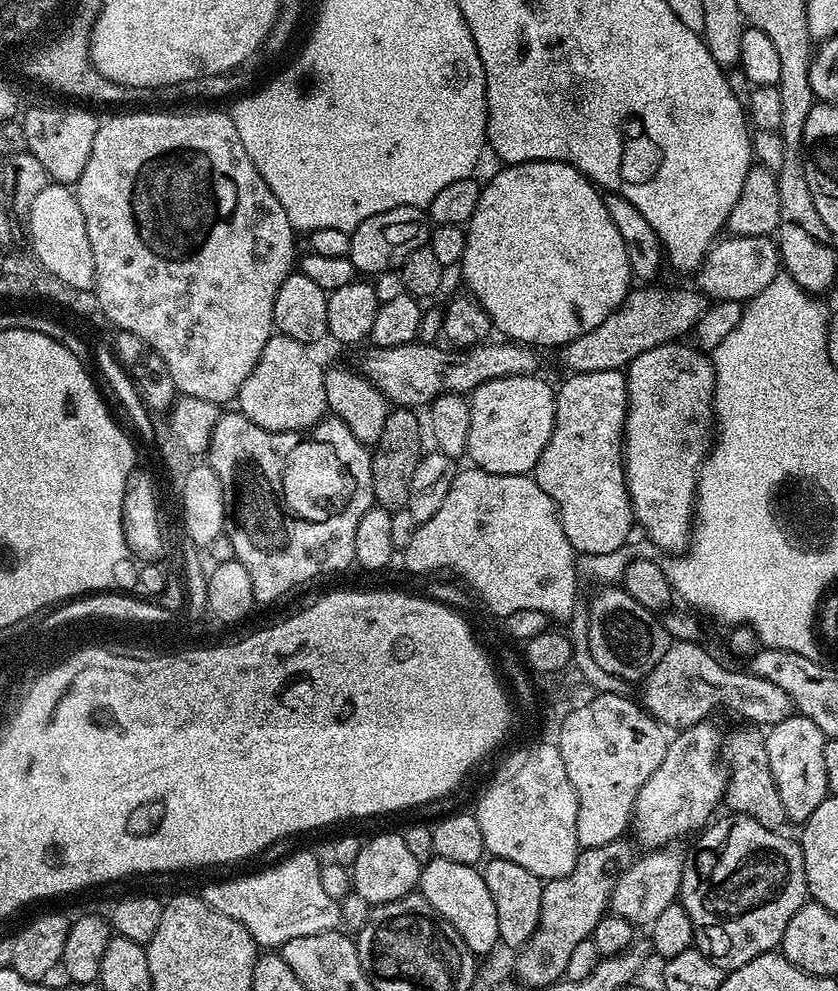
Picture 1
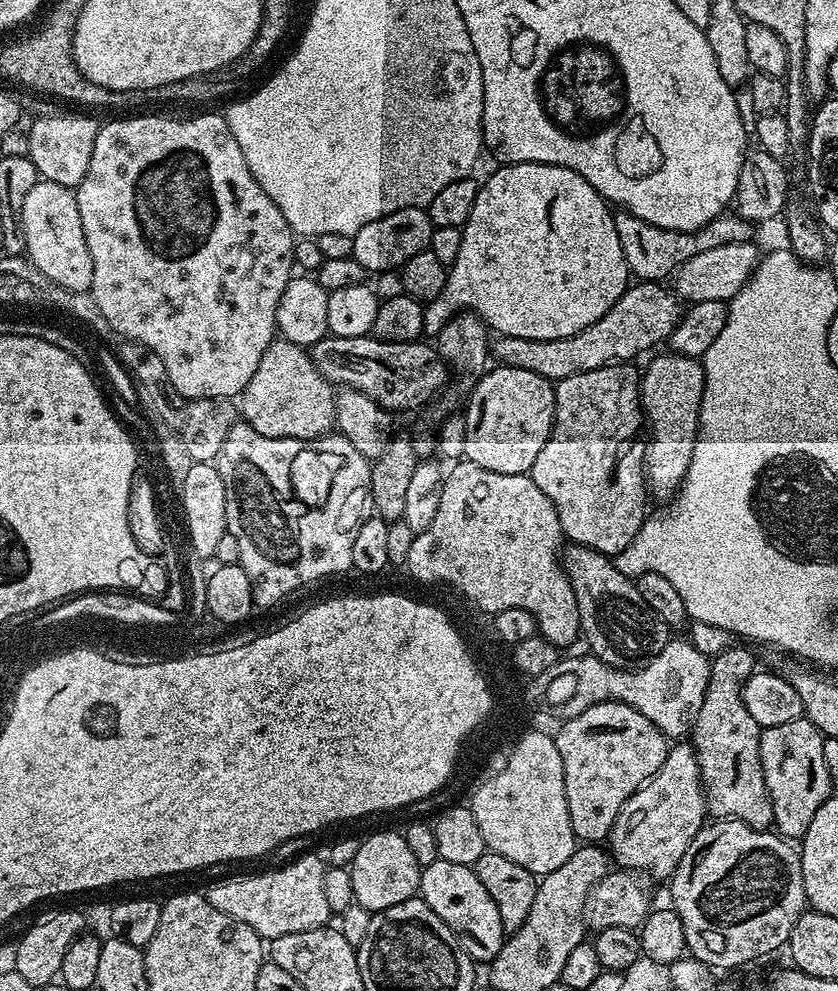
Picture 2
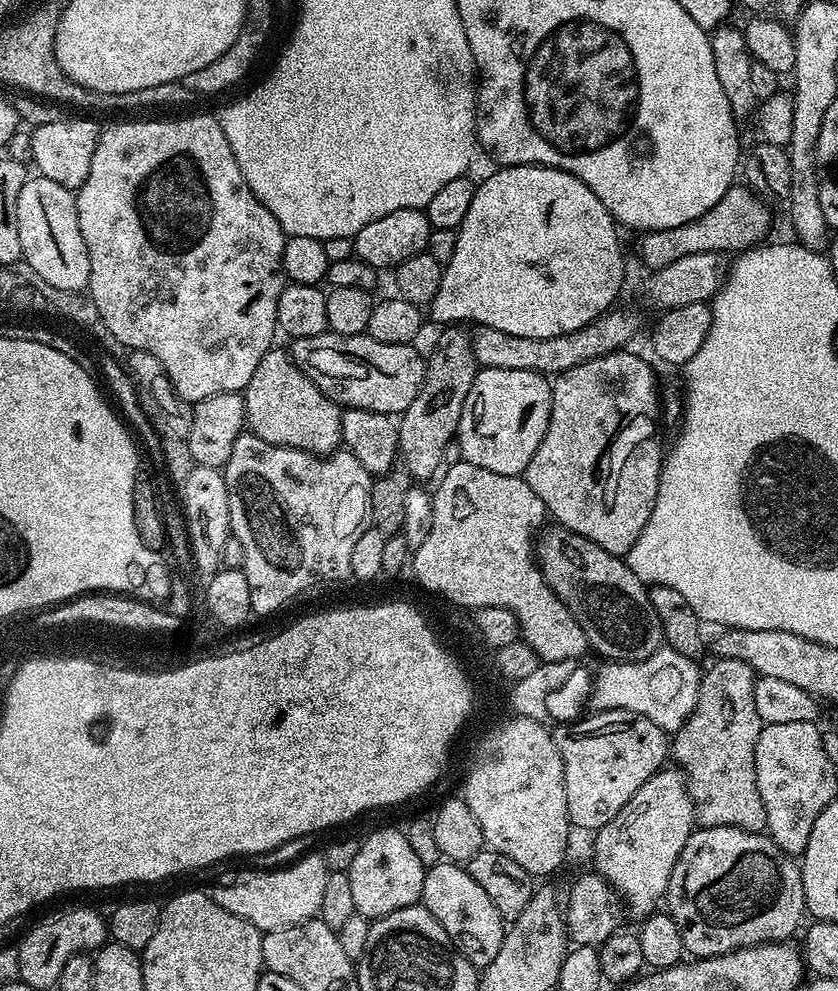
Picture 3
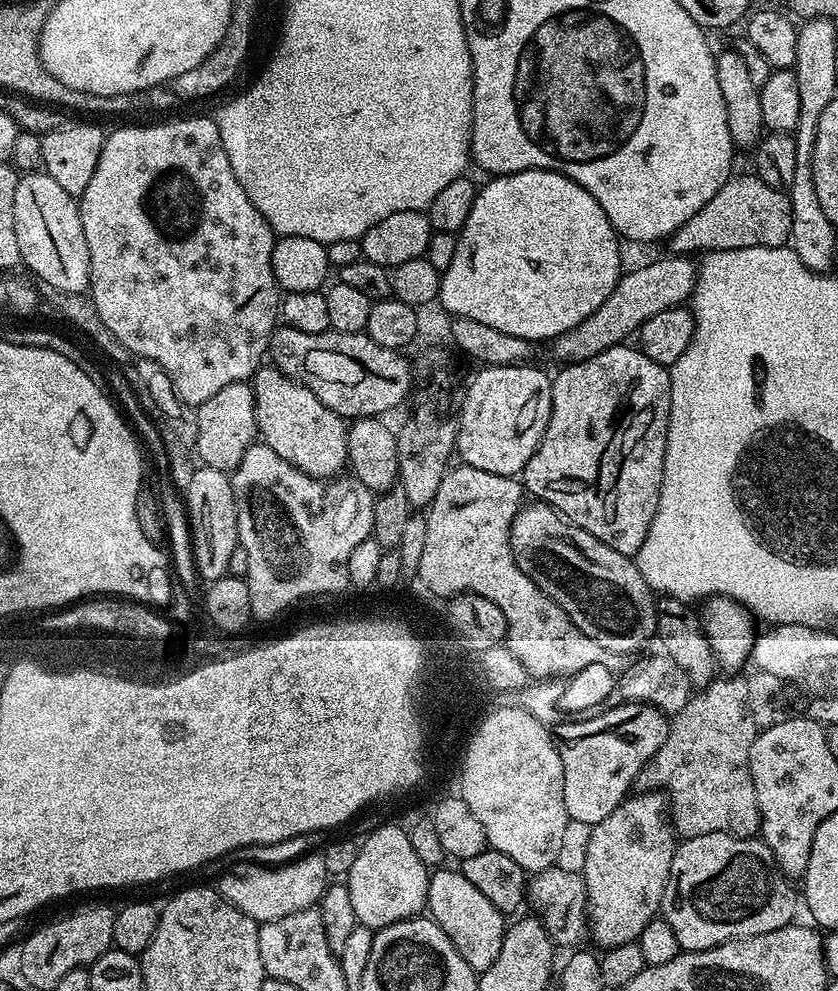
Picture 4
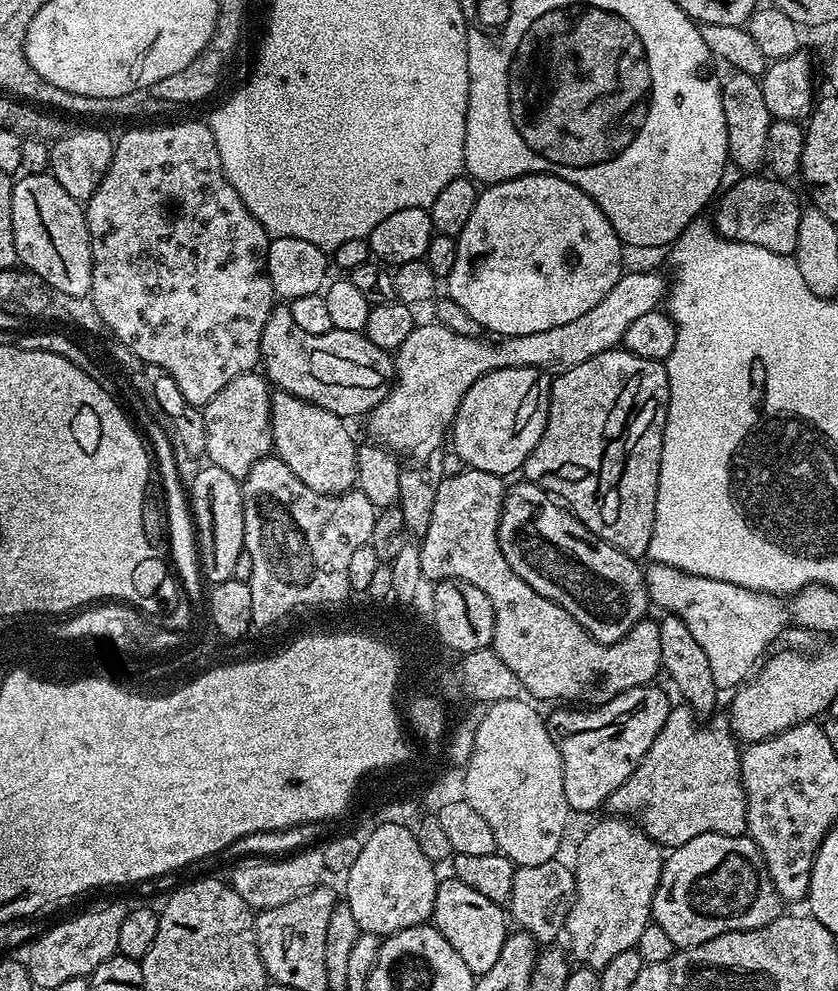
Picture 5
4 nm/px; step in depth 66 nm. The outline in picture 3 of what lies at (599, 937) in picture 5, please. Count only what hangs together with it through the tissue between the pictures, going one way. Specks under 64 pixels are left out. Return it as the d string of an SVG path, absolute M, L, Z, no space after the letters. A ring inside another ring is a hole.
M665 766L636 791L606 826L595 829L595 871L612 885L631 915L633 912L636 918L651 916L661 907L668 895L670 874L674 874L674 866L697 824L684 773L679 767Z

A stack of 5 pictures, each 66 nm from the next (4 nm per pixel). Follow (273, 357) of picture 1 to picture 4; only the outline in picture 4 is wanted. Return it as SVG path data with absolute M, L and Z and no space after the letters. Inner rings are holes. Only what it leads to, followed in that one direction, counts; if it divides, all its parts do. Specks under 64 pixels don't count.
M261 366L250 381L256 407L256 431L259 439L278 458L286 458L298 470L317 478L335 478L345 471L348 461L345 417L322 406L306 386L282 374L275 366Z

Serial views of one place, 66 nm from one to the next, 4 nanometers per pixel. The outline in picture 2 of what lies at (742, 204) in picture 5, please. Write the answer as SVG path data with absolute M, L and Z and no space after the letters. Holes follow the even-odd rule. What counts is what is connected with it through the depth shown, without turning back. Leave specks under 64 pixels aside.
M623 210L615 213L614 226L618 230L618 242L622 246L622 254L626 258L629 273L640 282L667 281L667 276L669 279L680 265L694 258L694 254L702 254L702 250L714 250L714 246L730 246L734 242L749 242L750 234L754 232L753 225L732 210L725 211L718 218L706 222L706 226L693 232L659 228Z

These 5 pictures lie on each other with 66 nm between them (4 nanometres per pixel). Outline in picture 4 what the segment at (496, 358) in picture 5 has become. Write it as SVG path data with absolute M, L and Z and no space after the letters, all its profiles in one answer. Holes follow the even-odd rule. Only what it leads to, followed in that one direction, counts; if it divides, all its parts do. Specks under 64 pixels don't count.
M664 254L661 260L652 260L649 264L634 269L633 272L625 271L614 286L610 298L606 298L606 302L602 302L602 306L598 306L598 310L594 310L594 314L590 314L590 318L578 322L578 326L574 326L552 339L550 348L552 348L553 358L569 364L577 364L586 358L594 358L594 354L602 354L602 350L612 348L615 344L625 343L629 339L627 336L631 332L633 335L641 324L654 318L654 314L658 314L662 310L681 307L691 297L692 290L696 286L698 268L693 261L691 264L688 260L691 259L684 254Z

